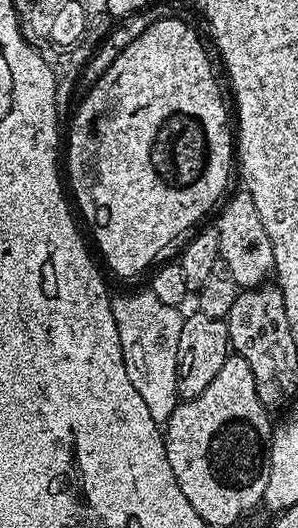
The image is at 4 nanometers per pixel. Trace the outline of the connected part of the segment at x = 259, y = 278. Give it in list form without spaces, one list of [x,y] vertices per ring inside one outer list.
[[[245,191],[238,192],[235,194],[232,192],[222,202],[218,210],[219,218],[213,221],[213,228],[217,231],[219,260],[229,271],[229,275],[233,275],[240,290],[244,290],[264,284],[275,268],[275,260],[273,259],[273,243],[269,243],[269,235],[265,235],[261,215],[257,215],[257,206],[253,203],[253,195]]]

